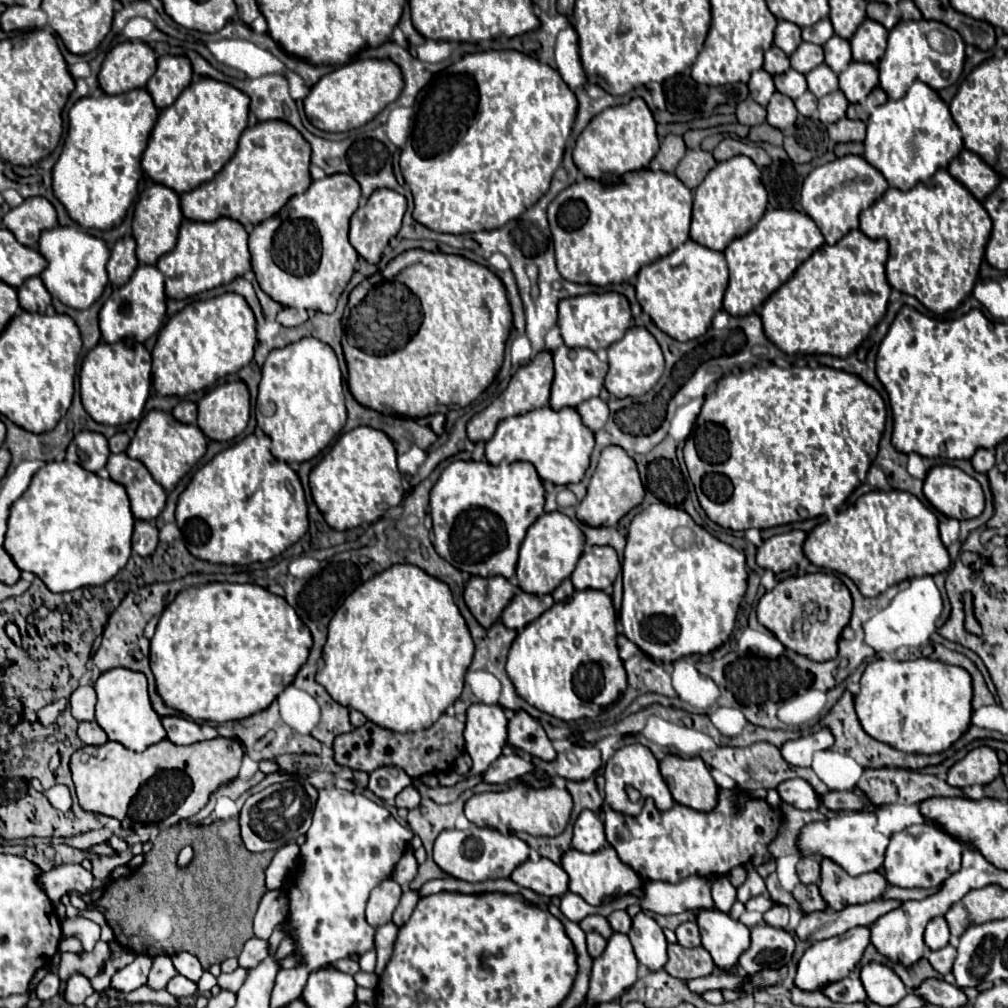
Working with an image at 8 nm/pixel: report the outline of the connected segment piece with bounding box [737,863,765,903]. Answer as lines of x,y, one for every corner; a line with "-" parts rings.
745,863
745,867
747,867
747,871
749,871
747,881
737,889
737,899
739,899
741,903
747,903
751,897
765,893
765,881
757,875
755,867
753,867
751,863

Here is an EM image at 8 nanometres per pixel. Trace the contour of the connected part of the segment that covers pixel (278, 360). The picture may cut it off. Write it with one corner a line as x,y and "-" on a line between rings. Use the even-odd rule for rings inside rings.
315,337
271,351
263,365
255,417
271,437
271,453
279,461
301,463
323,451
345,425
343,377
335,351

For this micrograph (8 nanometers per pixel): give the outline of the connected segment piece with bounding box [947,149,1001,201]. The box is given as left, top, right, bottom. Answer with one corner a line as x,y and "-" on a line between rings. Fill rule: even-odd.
963,149
947,167
949,173
961,181
979,201
985,201
985,197
997,187
1001,175
987,165
979,155
973,151

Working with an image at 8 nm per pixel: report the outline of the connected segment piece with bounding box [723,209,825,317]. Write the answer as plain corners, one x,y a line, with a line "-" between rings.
767,209
761,221
747,235
733,239
723,251
729,263
729,287
725,291
723,309
733,317
757,313
769,295
777,291
821,245
825,245
825,239
809,215
785,209

